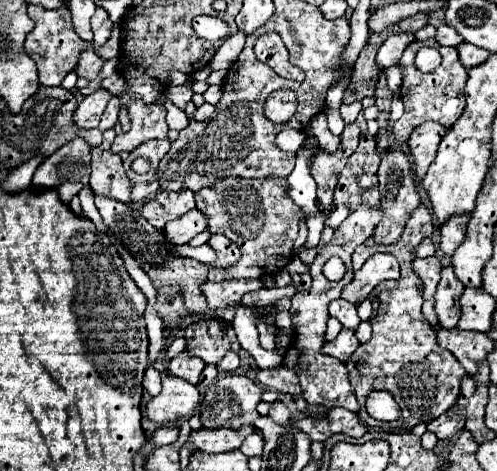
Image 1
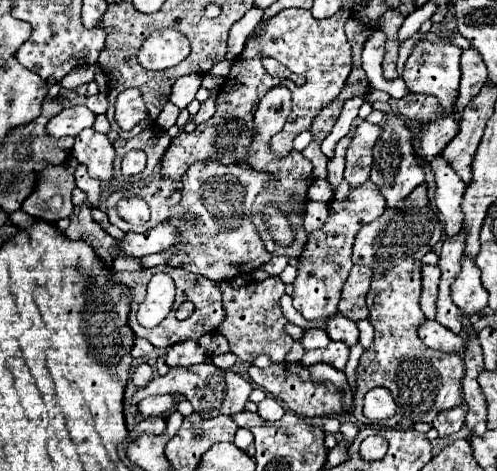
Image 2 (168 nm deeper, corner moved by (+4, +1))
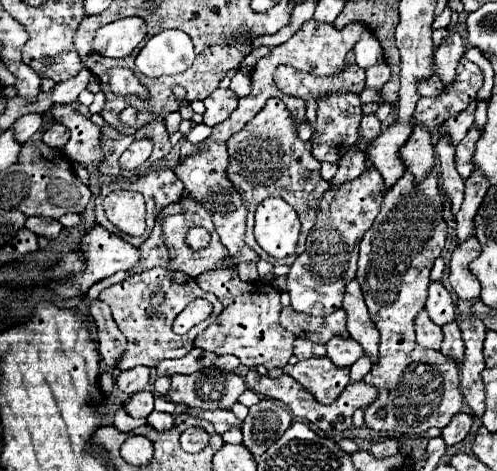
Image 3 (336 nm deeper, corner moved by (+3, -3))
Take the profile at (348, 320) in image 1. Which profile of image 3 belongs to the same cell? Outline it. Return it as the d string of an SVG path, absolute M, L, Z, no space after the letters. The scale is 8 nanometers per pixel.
M335 335L325 343L325 347L327 347L327 357L339 367L351 367L363 355L363 347L349 337Z

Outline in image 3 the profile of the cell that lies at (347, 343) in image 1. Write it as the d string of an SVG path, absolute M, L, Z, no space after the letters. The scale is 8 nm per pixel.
M309 357L295 365L285 365L283 371L313 391L321 403L331 403L349 383L349 369L337 367L329 357Z

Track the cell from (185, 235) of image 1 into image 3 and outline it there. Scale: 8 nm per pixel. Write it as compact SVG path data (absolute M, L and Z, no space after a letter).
M95 225L93 229L89 229L81 241L81 249L85 251L85 259L87 259L87 271L81 275L71 275L69 279L63 279L55 285L55 291L61 297L75 297L79 293L87 293L89 287L105 277L111 277L117 271L127 271L133 269L139 263L139 247L127 243L125 239L121 239L119 235L107 231L101 225Z

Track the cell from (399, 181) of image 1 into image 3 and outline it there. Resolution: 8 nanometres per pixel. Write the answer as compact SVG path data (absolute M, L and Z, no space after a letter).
M417 123L413 127L411 137L405 141L403 147L399 147L399 157L405 165L405 171L409 171L415 177L415 183L425 181L435 165L431 133L425 127L419 127Z

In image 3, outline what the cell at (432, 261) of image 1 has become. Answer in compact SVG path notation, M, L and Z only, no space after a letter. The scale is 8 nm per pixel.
M431 281L427 297L427 313L437 325L445 325L455 319L455 303L451 293L441 281Z

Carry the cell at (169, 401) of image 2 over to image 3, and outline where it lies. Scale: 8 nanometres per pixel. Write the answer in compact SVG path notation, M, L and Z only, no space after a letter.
M139 391L139 395L131 395L125 401L127 413L133 417L149 417L149 413L153 411L153 393L149 391Z

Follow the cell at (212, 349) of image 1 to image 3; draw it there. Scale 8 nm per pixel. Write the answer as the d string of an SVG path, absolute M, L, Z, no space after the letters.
M193 347L185 357L181 359L163 359L163 363L159 363L157 367L157 375L163 377L163 375L175 375L175 373L195 373L199 369L205 369L205 367L211 367L213 363L217 361L217 355L215 353L209 353L205 349L199 349L199 347Z

